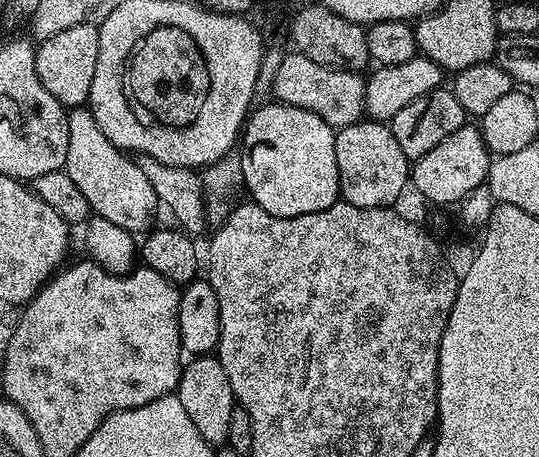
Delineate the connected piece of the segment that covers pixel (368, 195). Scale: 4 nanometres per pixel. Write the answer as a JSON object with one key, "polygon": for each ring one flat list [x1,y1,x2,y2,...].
{"polygon":[[362,121,337,131,335,161,339,165,340,198,356,207,387,207,405,191,411,179,411,161,399,149,392,126,381,121]]}

